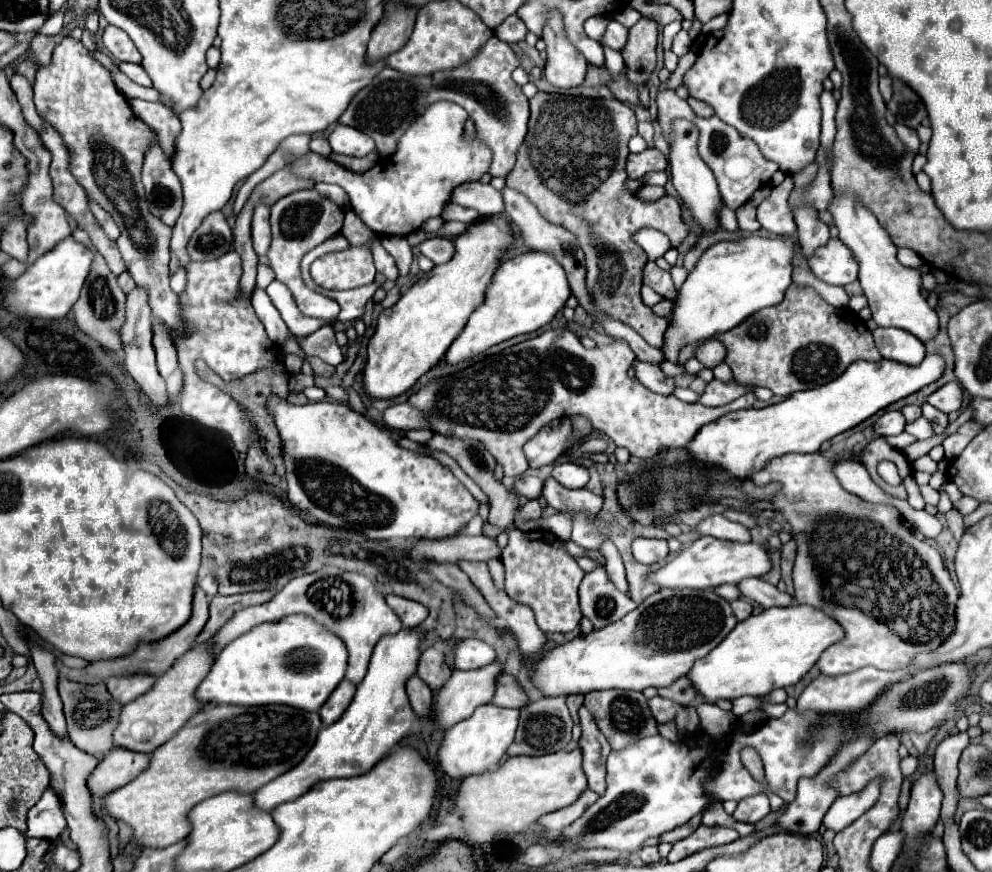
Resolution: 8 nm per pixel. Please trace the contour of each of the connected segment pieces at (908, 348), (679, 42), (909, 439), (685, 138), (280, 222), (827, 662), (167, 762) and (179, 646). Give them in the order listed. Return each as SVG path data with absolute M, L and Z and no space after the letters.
M876 328L872 332L874 342L882 358L896 360L908 366L916 366L924 360L924 344L906 330L900 328Z
M680 30L680 32L674 36L674 40L672 40L672 52L674 52L676 56L684 56L690 48L692 48L692 40L690 40L688 32L686 32L686 30Z
M902 432L898 436L895 437L887 437L888 443L897 449L904 449L906 446L912 444L914 442L914 438L912 435L907 434L907 432Z
M672 120L672 140L670 140L670 152L668 152L672 182L678 194L682 196L682 200L686 202L686 206L690 208L694 220L708 234L718 228L718 208L722 206L722 198L718 194L718 186L716 186L712 170L698 156L696 144L698 144L698 128L688 120Z
M298 190L298 192L292 192L292 194L280 198L272 206L272 214L270 214L272 244L270 244L270 250L268 250L266 256L270 260L270 268L276 274L276 280L280 280L288 286L288 290L292 292L292 296L294 296L294 300L296 300L296 304L298 304L298 308L304 316L320 318L320 320L330 322L330 324L338 318L340 306L332 298L326 298L326 296L310 290L302 282L300 260L306 252L316 248L318 244L340 234L342 222L344 222L344 212L334 202L330 202L328 198L322 198L316 190Z
M814 452L814 454L784 454L780 458L772 458L762 470L754 472L752 474L752 482L756 484L768 484L772 480L778 480L782 482L782 490L780 490L780 496L778 496L778 510L784 514L786 522L792 526L792 538L798 542L798 556L796 556L796 562L794 562L794 588L796 588L796 594L794 594L794 600L798 604L808 604L808 606L814 606L814 608L820 608L822 612L826 612L828 616L832 616L834 620L838 620L846 632L844 640L830 646L828 650L824 650L824 654L820 656L816 668L826 674L826 676L840 676L840 674L848 674L848 672L854 672L854 670L860 670L864 666L874 666L878 670L902 670L906 666L910 666L910 662L922 654L922 652L934 652L936 648L940 648L944 644L944 640L954 632L956 628L956 600L958 600L958 592L956 592L956 586L948 574L948 570L944 568L944 562L942 562L942 556L940 552L924 542L924 540L918 540L914 538L910 532L902 530L900 528L900 512L892 506L886 506L886 504L872 504L872 502L866 502L862 498L856 498L854 494L846 492L838 478L834 476L832 468L838 460L830 460L830 458L824 458L820 452Z
M208 706L206 710L192 716L176 736L156 748L152 752L150 768L130 784L114 790L106 798L104 810L116 820L130 824L140 846L164 848L176 844L190 834L192 826L188 824L188 814L196 804L226 790L256 792L276 776L294 768L308 754L308 748L314 746L320 728L322 720L318 712L306 712L292 706Z
M196 586L196 588L194 588L194 602L192 602L192 616L190 616L190 620L188 620L184 626L180 626L178 630L174 630L172 634L168 634L168 636L164 636L164 638L160 638L160 640L156 640L156 642L140 642L140 644L136 646L136 650L134 650L132 654L128 654L128 656L94 662L94 664L90 664L90 666L86 668L86 672L92 674L92 676L96 676L98 680L106 680L106 678L112 676L112 674L134 674L134 672L138 672L138 670L150 672L150 674L154 674L154 676L160 676L162 672L166 672L166 670L174 664L176 658L180 658L184 652L188 652L188 650L194 646L194 640L196 640L196 636L200 634L200 630L204 628L206 620L208 620L208 598L206 598L204 590L202 590L200 586Z

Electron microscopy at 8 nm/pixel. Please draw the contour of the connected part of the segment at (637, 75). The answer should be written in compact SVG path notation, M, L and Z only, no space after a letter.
M642 18L630 28L626 46L620 50L624 64L628 68L626 78L630 84L640 86L648 80L650 72L656 68L656 42L658 24L652 18Z

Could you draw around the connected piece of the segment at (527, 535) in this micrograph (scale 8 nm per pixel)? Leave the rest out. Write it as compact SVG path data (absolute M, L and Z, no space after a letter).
M510 530L508 546L504 548L500 560L506 570L506 592L512 600L528 604L542 632L572 632L580 624L578 606L578 586L584 578L584 570L566 552L564 542L548 530Z

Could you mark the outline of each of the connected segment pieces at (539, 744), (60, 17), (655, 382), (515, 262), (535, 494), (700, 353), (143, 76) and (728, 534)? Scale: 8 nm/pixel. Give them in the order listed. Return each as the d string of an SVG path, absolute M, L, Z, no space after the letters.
M546 696L538 702L530 702L520 710L520 724L516 730L516 740L506 750L508 756L544 756L564 750L572 740L572 718L566 708L564 696Z
M62 6L60 12L56 12L54 16L48 18L48 22L44 22L44 26L40 28L40 32L36 34L44 34L44 36L54 36L62 30L62 24L64 24L64 12L66 12L66 6Z
M636 360L634 362L634 370L636 370L636 378L646 386L650 388L652 392L658 392L658 394L672 394L674 392L674 380L672 378L666 378L660 370L660 366L656 364L650 364L650 362L640 362Z
M528 250L502 262L498 272L494 274L492 286L486 290L484 304L470 314L466 328L452 342L444 360L450 364L458 364L480 352L486 352L494 344L510 340L512 336L536 332L564 308L570 294L572 292L564 268L560 268L558 260L550 252Z
M522 476L522 478L516 478L516 482L514 482L516 494L526 496L526 498L540 498L542 486L544 486L544 482L536 476Z
M706 340L698 346L696 358L704 364L704 368L714 368L724 360L724 346L718 340Z
M120 64L120 70L130 78L130 80L134 80L136 84L140 84L140 86L146 86L146 88L150 88L152 86L152 80L150 80L150 76L144 72L144 68L140 66L140 64Z
M712 514L696 526L698 536L716 536L720 540L732 540L732 542L744 542L750 540L750 532L736 522L726 520L722 514Z

